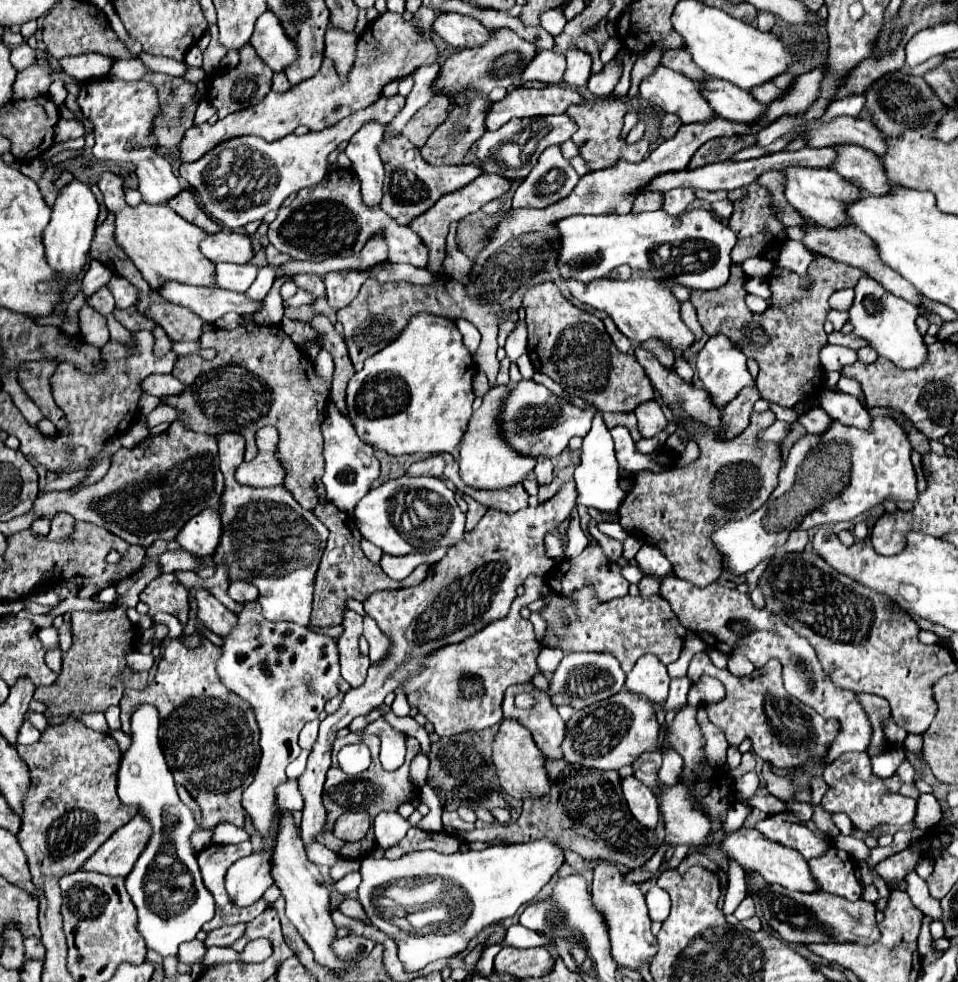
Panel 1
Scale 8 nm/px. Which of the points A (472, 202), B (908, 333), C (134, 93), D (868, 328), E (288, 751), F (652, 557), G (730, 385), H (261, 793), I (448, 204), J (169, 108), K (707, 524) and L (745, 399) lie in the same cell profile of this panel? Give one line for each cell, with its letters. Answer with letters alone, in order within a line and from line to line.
A I
B D
C
E H
F
G
J
K
L

